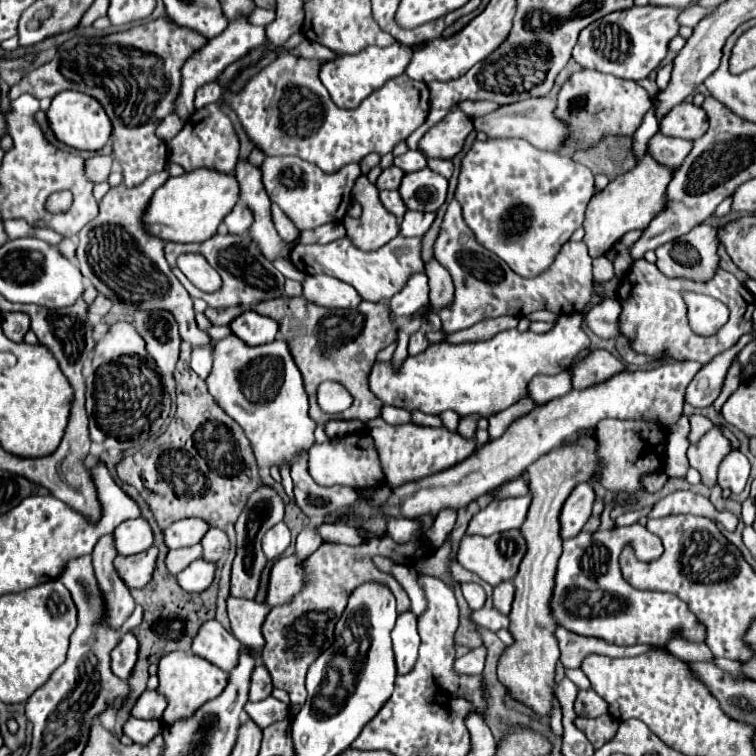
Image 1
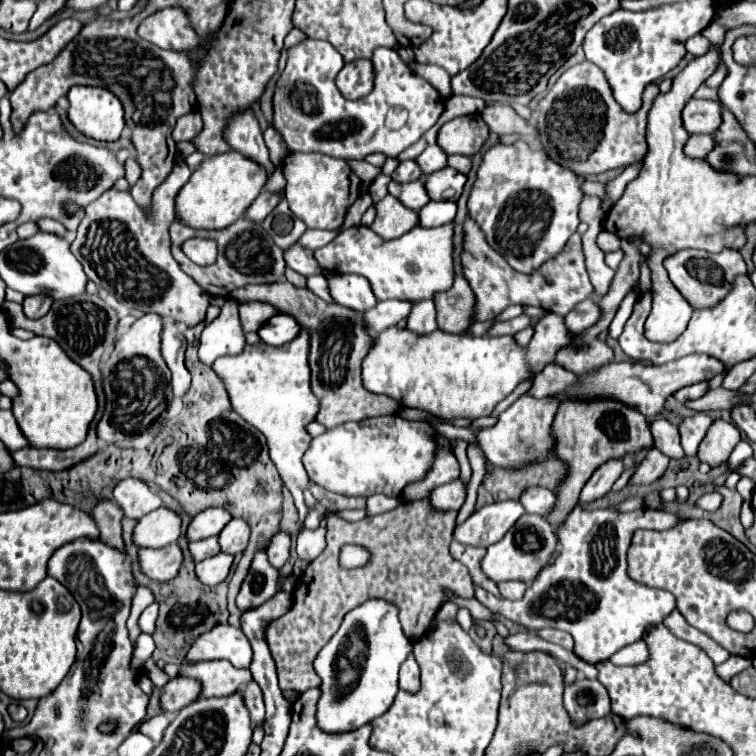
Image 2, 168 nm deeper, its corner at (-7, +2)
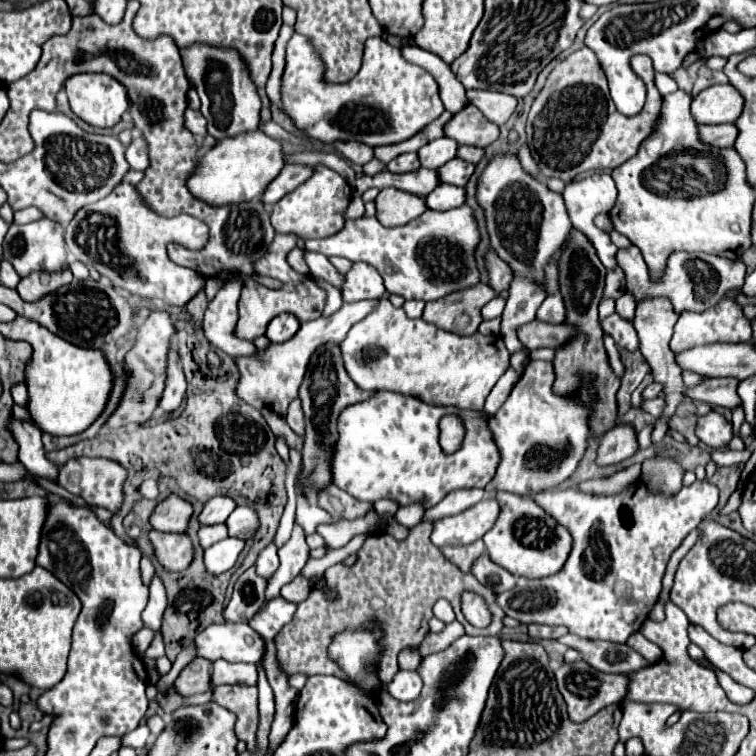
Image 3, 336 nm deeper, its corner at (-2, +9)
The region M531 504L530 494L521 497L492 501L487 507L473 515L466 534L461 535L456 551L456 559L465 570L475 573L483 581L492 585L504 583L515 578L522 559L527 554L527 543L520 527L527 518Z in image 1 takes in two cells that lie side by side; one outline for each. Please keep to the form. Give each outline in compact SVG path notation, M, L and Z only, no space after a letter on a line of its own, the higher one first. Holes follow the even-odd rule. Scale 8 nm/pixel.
M530 494L501 500L494 499L487 507L473 515L466 534L489 537L495 533L520 529L527 518L529 504L531 504Z
M512 529L509 531L495 533L489 537L480 537L479 535L461 535L459 539L460 545L456 551L456 559L465 567L465 570L475 573L483 581L492 585L504 583L515 578L518 573L522 559L527 554L527 543L525 536L520 529Z

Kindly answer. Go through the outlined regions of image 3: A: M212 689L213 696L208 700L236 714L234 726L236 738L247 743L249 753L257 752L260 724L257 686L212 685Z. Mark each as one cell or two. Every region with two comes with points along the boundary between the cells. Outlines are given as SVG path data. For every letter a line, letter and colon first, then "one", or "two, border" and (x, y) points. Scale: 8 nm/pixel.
A: one

